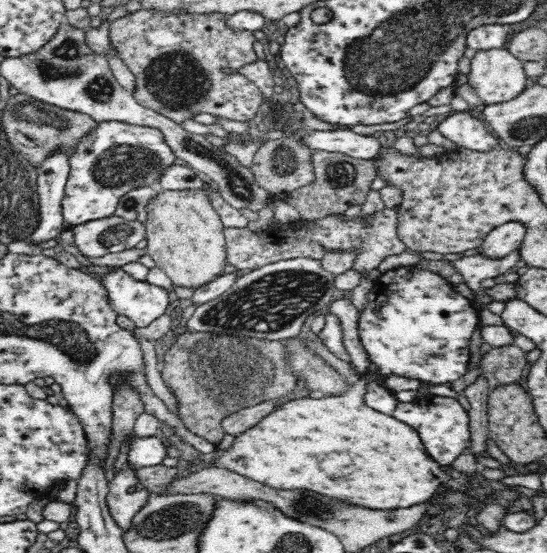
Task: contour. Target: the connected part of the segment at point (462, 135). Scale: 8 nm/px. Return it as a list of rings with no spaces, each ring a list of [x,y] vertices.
[[[467,111],[450,113],[439,118],[435,130],[454,142],[458,148],[485,151],[499,147],[498,138],[488,126]]]

